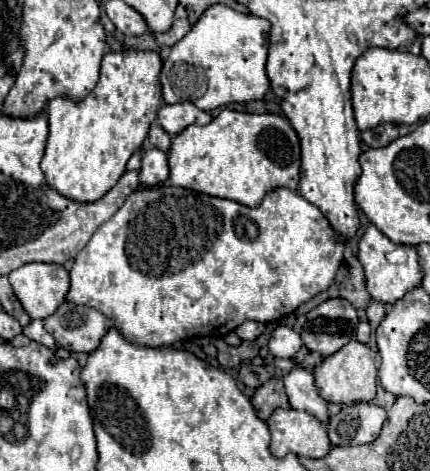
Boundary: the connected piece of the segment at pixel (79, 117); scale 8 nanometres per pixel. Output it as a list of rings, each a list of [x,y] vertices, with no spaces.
[[[124,48],[124,50],[110,50],[102,58],[100,66],[100,80],[96,88],[82,100],[74,102],[68,96],[56,96],[48,102],[48,124],[50,136],[46,144],[46,154],[42,158],[42,170],[46,174],[46,182],[58,190],[62,196],[80,202],[100,200],[124,174],[128,158],[142,146],[148,136],[150,124],[156,120],[156,114],[162,106],[162,92],[160,92],[160,74],[162,58],[156,50],[138,50],[138,48]]]

